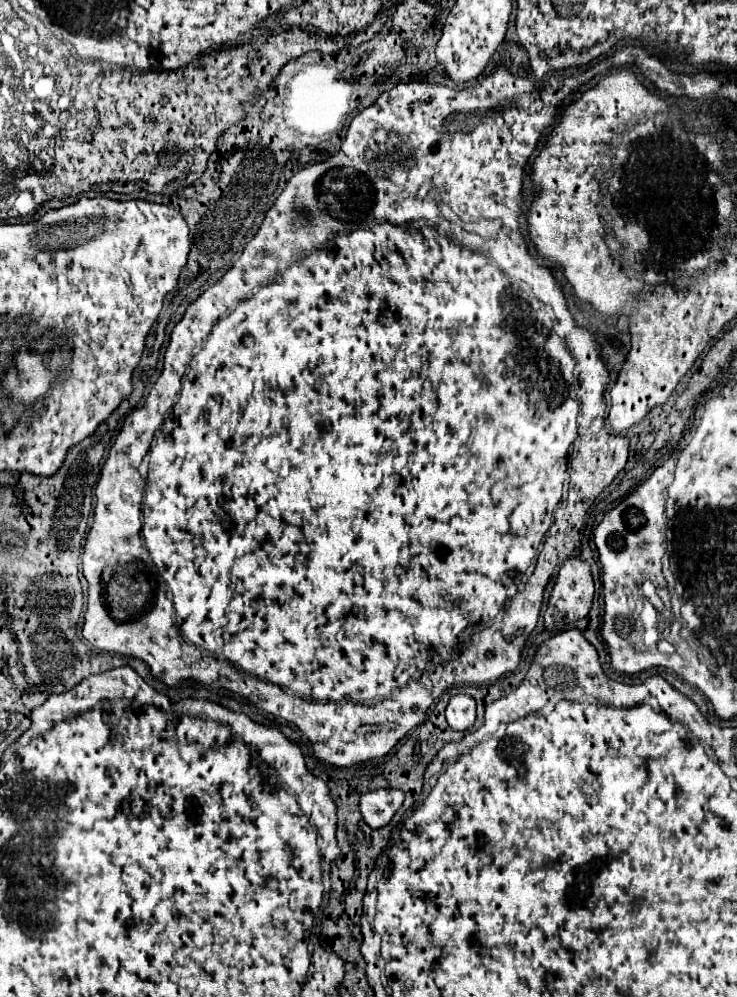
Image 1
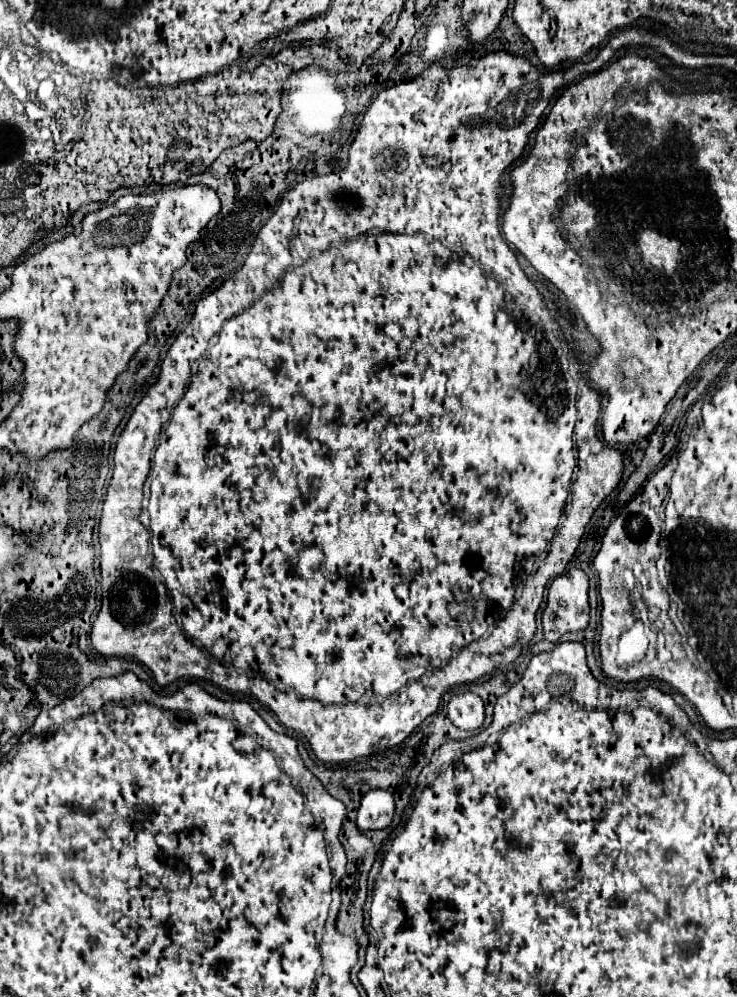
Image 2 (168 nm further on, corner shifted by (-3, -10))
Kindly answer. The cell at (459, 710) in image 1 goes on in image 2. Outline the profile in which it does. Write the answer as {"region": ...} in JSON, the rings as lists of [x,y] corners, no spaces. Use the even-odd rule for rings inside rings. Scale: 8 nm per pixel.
{"region":[[[475,692],[455,694],[449,700],[449,720],[461,730],[477,730],[483,724],[483,700]]]}

